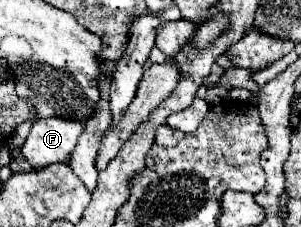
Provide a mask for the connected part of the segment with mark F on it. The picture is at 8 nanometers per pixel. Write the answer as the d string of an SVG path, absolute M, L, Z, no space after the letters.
M39 118L39 122L33 122L21 154L35 170L55 162L65 162L75 150L81 132L81 122L69 122L63 118Z

